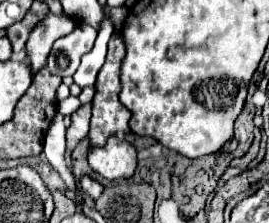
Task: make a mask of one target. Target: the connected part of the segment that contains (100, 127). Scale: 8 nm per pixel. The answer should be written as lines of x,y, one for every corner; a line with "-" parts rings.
114,33
112,39
108,41
108,55
106,63
102,65
96,81
96,95
92,101
92,119
90,119
90,143
94,145
104,145
108,135
116,135
118,131
130,131
128,127
128,109
120,103
118,93
120,93
120,65
124,59
124,41
120,33

